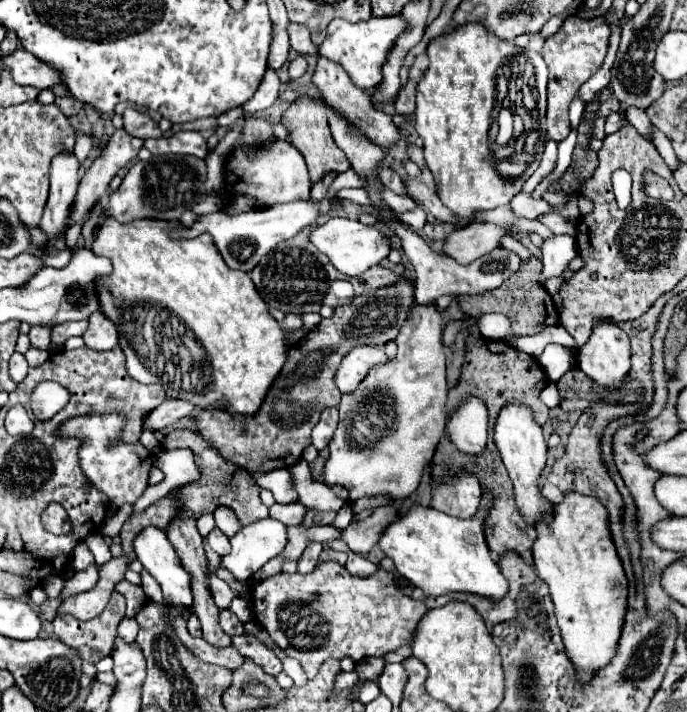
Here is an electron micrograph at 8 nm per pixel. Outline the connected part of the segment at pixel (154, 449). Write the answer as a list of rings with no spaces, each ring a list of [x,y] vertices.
[[[146,429],[142,431],[139,441],[150,451],[150,453],[152,453],[152,455],[156,455],[159,451],[161,451],[160,442],[150,430]]]

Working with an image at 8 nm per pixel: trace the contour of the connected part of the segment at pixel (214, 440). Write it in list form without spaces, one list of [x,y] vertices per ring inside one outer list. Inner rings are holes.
[[[400,279],[376,293],[364,293],[360,301],[336,307],[334,317],[322,319],[322,323],[318,323],[302,341],[288,347],[286,363],[254,415],[228,413],[216,407],[200,409],[196,417],[190,417],[196,431],[214,445],[226,461],[236,463],[246,471],[292,467],[300,459],[302,449],[310,445],[310,431],[318,423],[322,409],[340,403],[342,393],[334,383],[334,371],[338,369],[340,359],[356,345],[384,345],[386,341],[396,339],[398,329],[408,317],[408,305],[412,305],[412,301],[412,283],[408,279]]]

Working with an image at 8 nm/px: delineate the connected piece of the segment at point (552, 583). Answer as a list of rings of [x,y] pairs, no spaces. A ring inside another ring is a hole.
[[[570,491],[564,493],[564,499],[560,503],[552,505],[552,519],[540,519],[534,529],[536,541],[532,545],[532,555],[536,573],[550,587],[550,597],[554,601],[566,655],[574,663],[578,679],[588,681],[596,669],[604,667],[614,657],[626,611],[626,575],[608,533],[608,513],[596,497],[586,497]]]

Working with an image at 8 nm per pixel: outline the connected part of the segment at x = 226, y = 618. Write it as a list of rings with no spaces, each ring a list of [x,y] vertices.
[[[220,609],[220,627],[228,633],[228,635],[242,635],[244,627],[238,621],[238,617],[230,611],[230,609]]]

